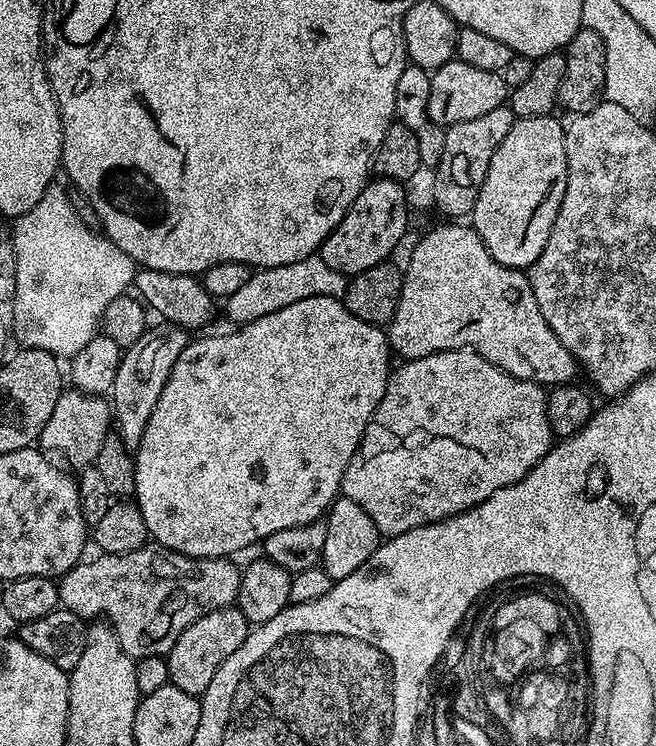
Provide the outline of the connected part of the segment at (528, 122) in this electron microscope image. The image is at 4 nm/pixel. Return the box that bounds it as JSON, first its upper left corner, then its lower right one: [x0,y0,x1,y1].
[470,115,568,270]

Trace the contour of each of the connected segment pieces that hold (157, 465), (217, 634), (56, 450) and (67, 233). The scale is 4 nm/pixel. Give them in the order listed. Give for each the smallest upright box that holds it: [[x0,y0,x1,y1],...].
[[134,298,390,558],[167,606,250,698],[38,390,113,468],[10,186,138,358]]

